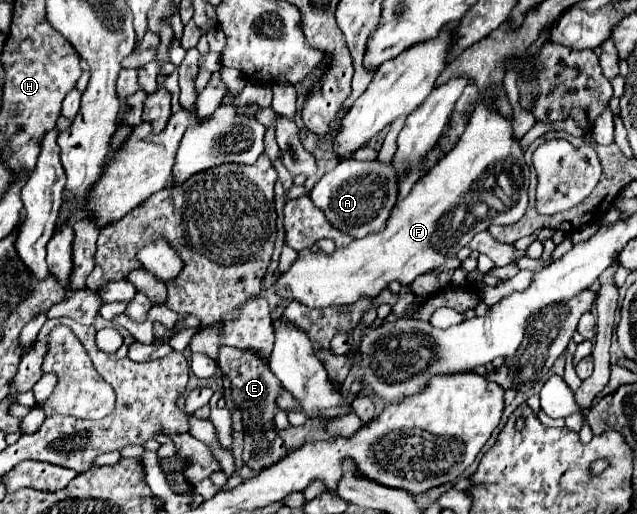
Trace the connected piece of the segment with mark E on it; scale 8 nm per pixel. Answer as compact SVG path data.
M222 347L218 365L222 373L232 383L232 401L242 407L244 419L244 465L250 467L252 473L258 473L286 455L282 439L274 431L274 409L276 409L276 395L282 389L280 381L274 377L268 365L262 363L252 351L240 351L234 347Z

